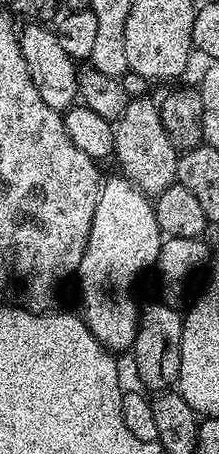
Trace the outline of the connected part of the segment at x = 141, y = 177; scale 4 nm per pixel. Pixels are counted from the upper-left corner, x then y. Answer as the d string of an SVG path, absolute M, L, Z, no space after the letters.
M129 99L126 114L122 114L122 118L115 121L114 160L120 163L119 175L129 180L145 196L155 198L162 194L162 190L177 183L178 153L170 138L166 138L157 101L148 99Z

